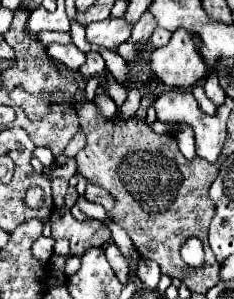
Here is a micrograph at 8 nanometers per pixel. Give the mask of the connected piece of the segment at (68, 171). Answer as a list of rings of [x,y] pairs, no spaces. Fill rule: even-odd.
[[[71,158],[71,160],[67,160],[67,164],[63,168],[57,168],[57,170],[51,171],[46,176],[49,180],[53,178],[67,178],[69,180],[75,172],[77,172],[77,162],[75,162],[75,158]]]

